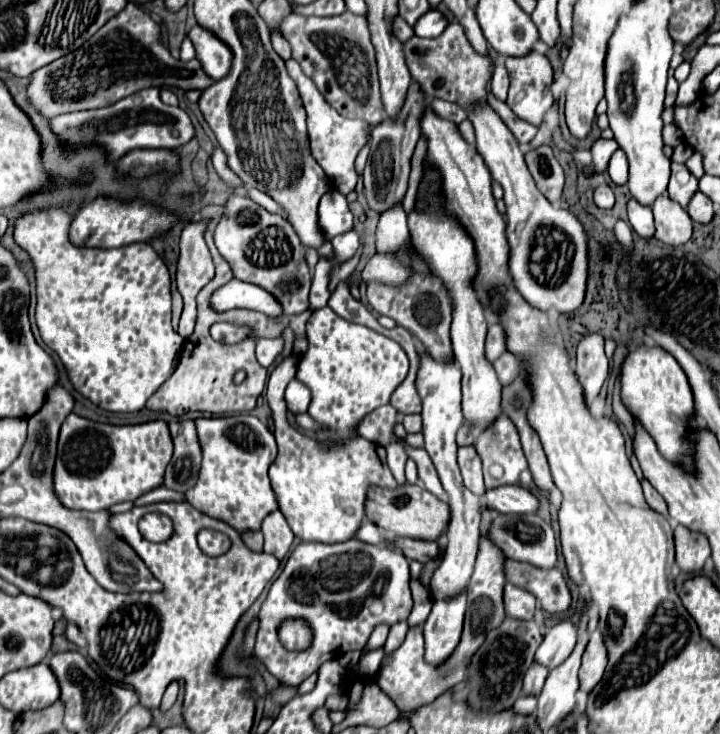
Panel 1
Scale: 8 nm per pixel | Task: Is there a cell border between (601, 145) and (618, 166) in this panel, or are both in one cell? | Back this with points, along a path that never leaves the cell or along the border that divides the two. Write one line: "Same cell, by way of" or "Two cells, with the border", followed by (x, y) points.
Two cells, with the border (606, 173), (610, 163), (610, 158), (612, 158), (614, 152), (617, 149), (619, 149)

